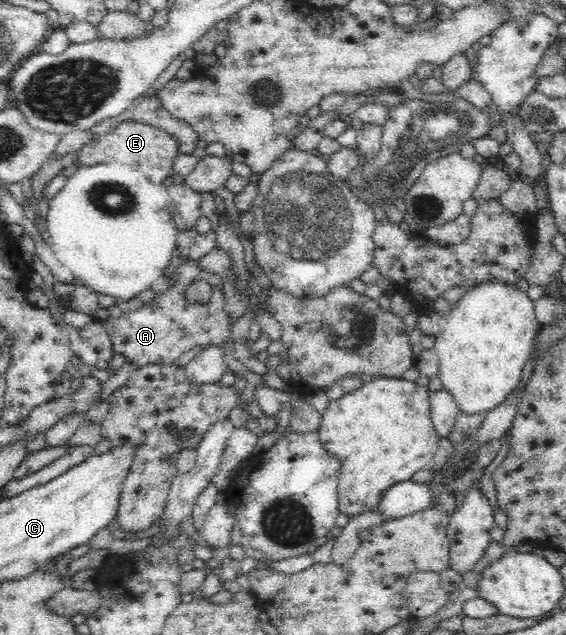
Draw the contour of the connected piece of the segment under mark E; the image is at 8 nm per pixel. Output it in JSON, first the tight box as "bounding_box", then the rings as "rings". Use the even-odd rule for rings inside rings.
{"bounding_box":[61,120,180,185],"rings":[[[129,120],[114,127],[108,135],[95,137],[96,139],[93,139],[86,149],[78,152],[78,159],[70,167],[62,169],[61,175],[70,178],[77,171],[78,163],[81,166],[92,166],[95,163],[100,164],[102,161],[116,160],[117,163],[132,166],[150,182],[163,185],[163,182],[173,173],[174,161],[180,154],[177,140],[168,135],[166,131],[162,132],[154,126],[150,126],[150,123]]]}

